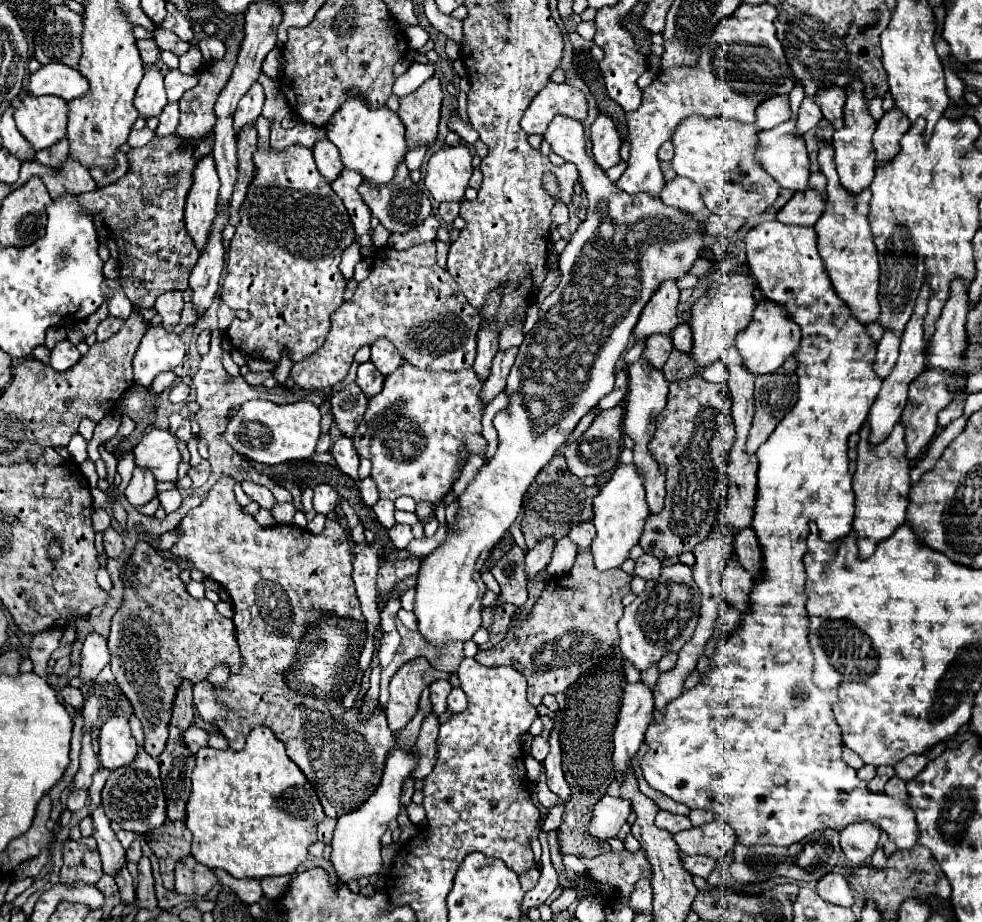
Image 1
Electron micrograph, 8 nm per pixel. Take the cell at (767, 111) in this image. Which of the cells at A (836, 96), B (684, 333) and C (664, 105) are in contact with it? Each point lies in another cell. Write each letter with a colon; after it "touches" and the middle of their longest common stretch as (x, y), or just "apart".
A: apart
B: apart
C: touches (764, 101)

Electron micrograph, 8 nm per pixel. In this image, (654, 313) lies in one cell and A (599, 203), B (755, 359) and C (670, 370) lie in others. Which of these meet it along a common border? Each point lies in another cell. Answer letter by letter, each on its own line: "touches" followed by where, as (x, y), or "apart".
A: touches (649, 300)
B: apart
C: apart

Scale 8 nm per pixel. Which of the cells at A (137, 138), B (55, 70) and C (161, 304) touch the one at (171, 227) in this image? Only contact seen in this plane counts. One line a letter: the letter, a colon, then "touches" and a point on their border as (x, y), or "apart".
A: touches (143, 145)
B: apart
C: touches (164, 293)

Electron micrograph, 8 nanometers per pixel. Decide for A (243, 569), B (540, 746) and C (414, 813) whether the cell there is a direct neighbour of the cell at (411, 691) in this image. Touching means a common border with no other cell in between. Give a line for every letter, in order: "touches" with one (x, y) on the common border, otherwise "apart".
A: touches (387, 721)
B: apart
C: apart

